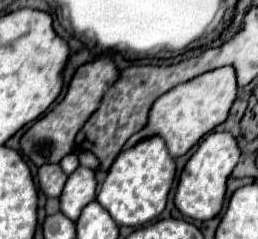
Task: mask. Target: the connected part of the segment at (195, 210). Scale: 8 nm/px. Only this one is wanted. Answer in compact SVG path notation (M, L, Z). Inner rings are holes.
M209 133L203 137L185 163L183 171L179 173L179 183L175 189L175 207L191 219L205 221L215 217L223 209L223 195L225 195L225 181L233 167L237 165L241 157L241 151L237 147L237 141L231 133Z

